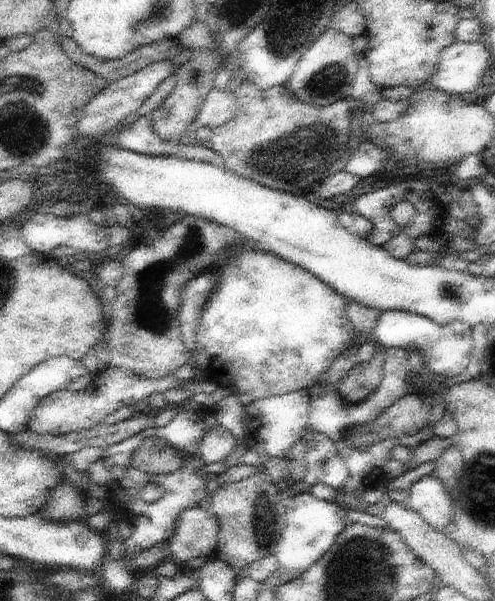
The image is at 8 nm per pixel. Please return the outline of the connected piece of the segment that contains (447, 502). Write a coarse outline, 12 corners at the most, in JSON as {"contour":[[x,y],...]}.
{"contour":[[433,475],[415,482],[410,508],[445,532],[455,499]]}

